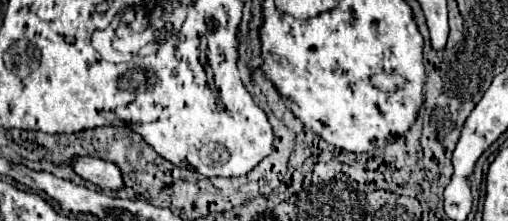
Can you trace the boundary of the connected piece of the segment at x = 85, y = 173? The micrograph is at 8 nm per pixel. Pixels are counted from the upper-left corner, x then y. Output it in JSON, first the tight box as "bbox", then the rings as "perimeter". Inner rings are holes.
{"bbox":[74,157,126,191],"perimeter":[[[78,157],[74,161],[74,171],[82,179],[86,179],[102,189],[116,189],[118,191],[118,189],[126,187],[122,181],[122,171],[110,161],[102,161],[96,157]]]}

